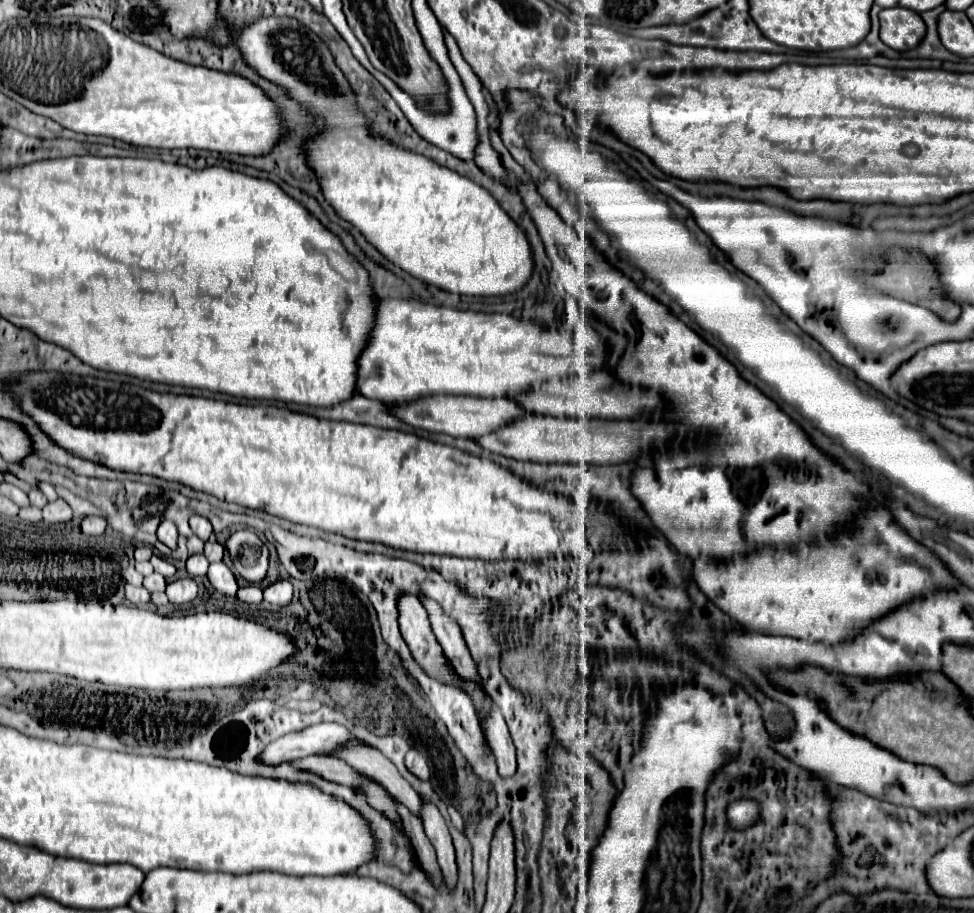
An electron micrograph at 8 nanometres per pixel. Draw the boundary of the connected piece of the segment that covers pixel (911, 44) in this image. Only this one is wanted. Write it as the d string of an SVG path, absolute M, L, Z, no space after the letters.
M884 8L880 12L880 38L894 50L916 48L926 34L926 24L918 12L908 8Z

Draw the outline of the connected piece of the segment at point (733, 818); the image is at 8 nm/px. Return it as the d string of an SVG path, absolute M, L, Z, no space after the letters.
M736 800L736 804L728 806L728 822L732 828L746 828L746 824L754 824L758 816L760 808L756 808L752 800Z

